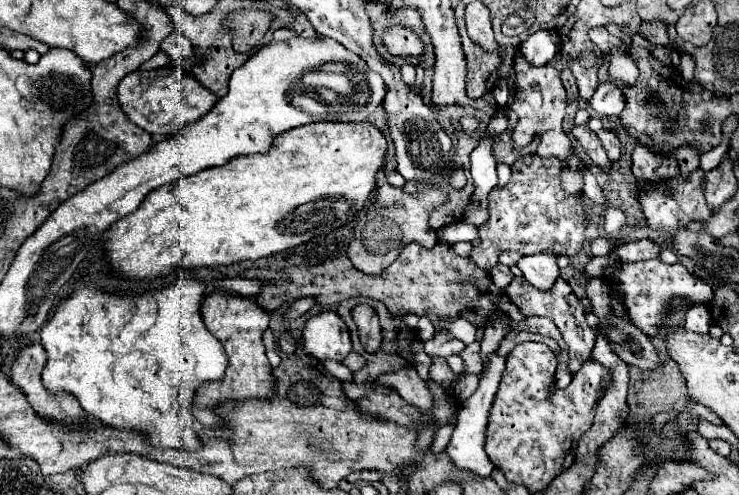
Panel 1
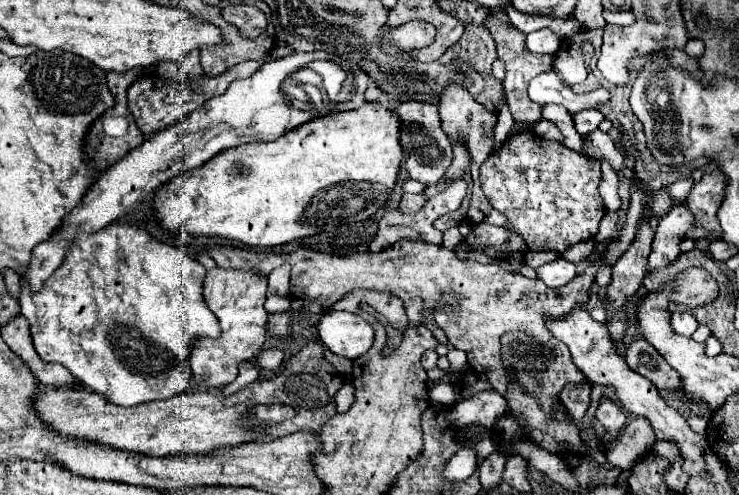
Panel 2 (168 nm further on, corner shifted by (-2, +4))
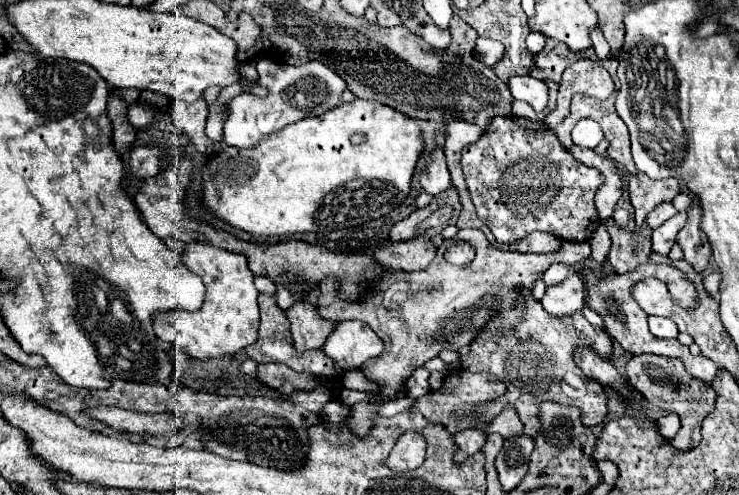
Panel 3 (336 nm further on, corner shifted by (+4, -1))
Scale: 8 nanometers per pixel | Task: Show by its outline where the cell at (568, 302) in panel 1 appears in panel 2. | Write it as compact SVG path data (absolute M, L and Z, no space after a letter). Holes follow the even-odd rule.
M577 306L573 308L567 316L563 318L545 318L547 328L569 346L571 350L571 358L575 362L575 366L587 376L587 380L591 380L593 384L603 384L603 386L615 386L617 390L617 398L621 400L623 408L627 408L629 412L637 414L637 416L645 416L649 418L657 440L667 440L679 446L681 456L683 456L683 472L689 476L705 476L709 478L709 472L705 470L705 450L709 448L707 438L703 434L697 434L691 430L691 426L687 424L687 420L675 410L669 408L657 394L657 388L643 378L641 374L633 372L625 360L617 354L617 348L613 346L613 342L609 342L609 330L605 330L605 324L599 324L591 318L591 314Z

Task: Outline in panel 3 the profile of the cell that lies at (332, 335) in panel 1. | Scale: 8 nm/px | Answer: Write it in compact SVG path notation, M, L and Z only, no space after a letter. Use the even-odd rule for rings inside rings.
M343 321L329 335L327 343L323 345L323 351L343 371L351 371L359 369L367 359L379 357L383 351L383 341L365 323Z

